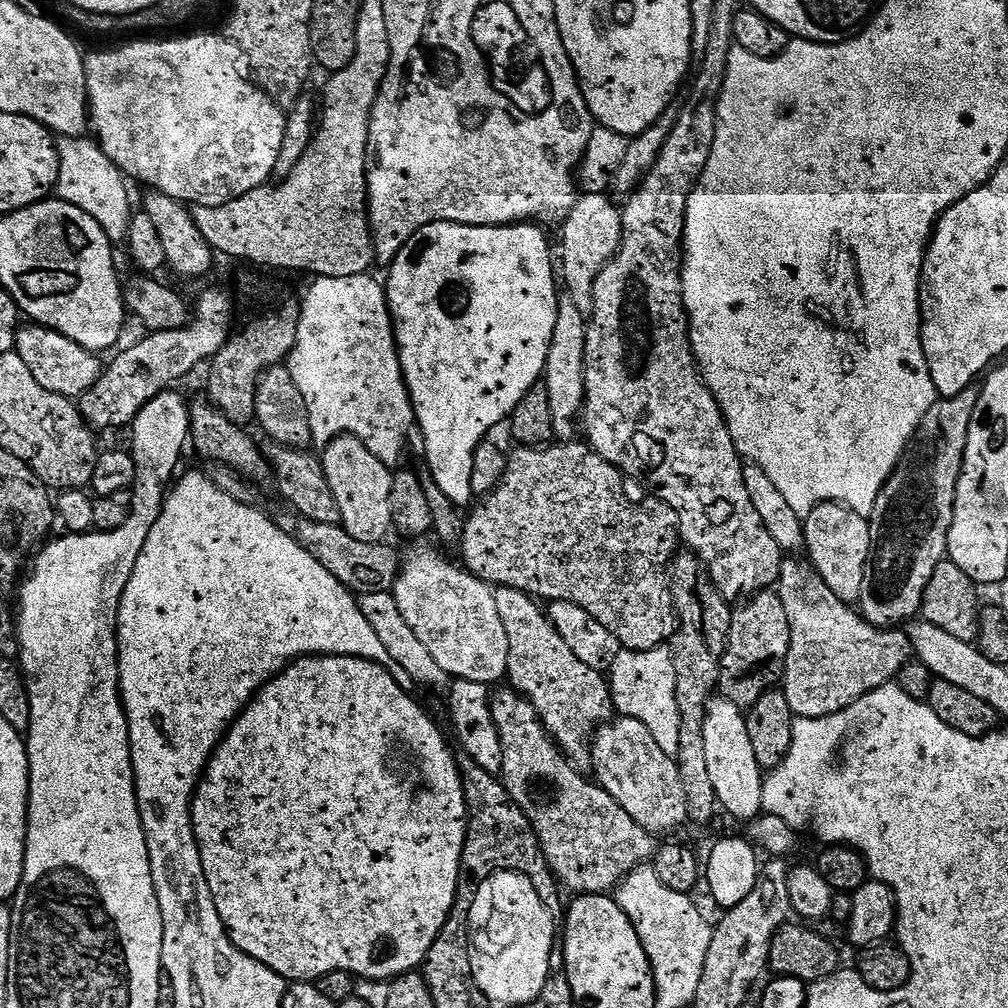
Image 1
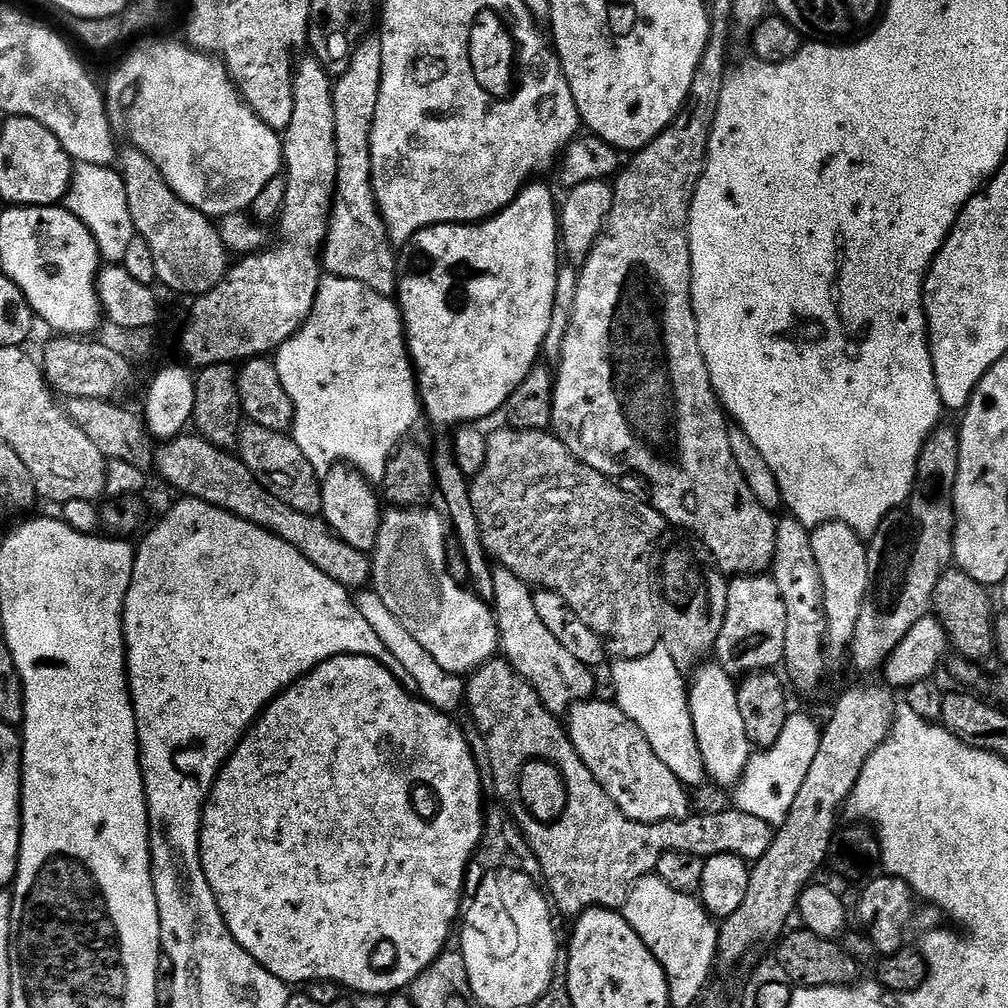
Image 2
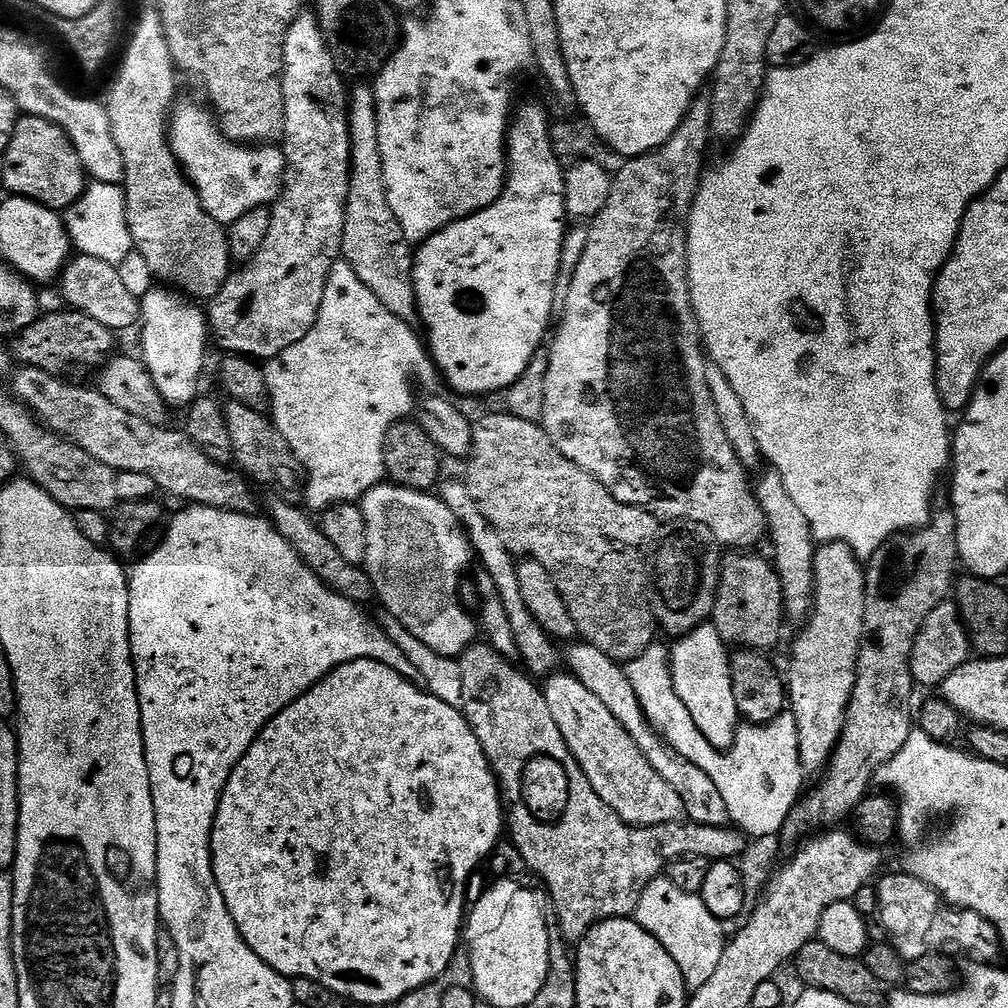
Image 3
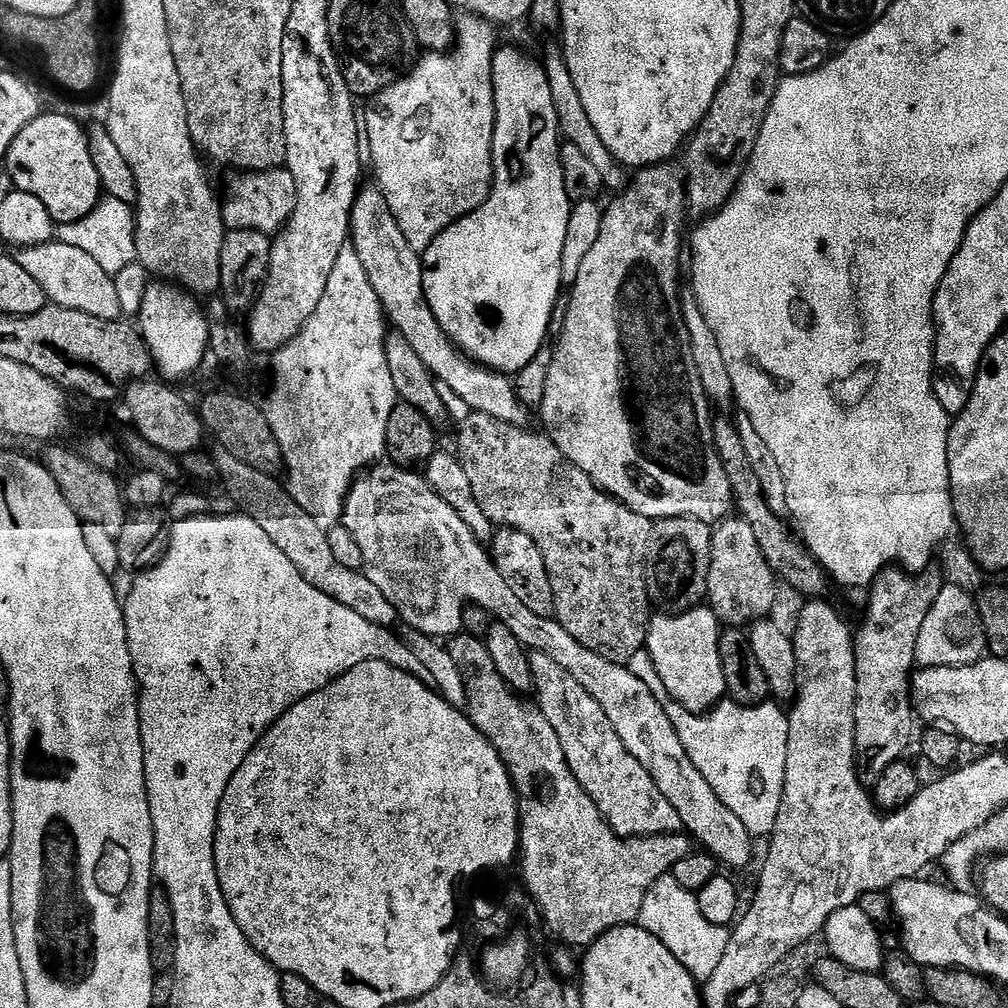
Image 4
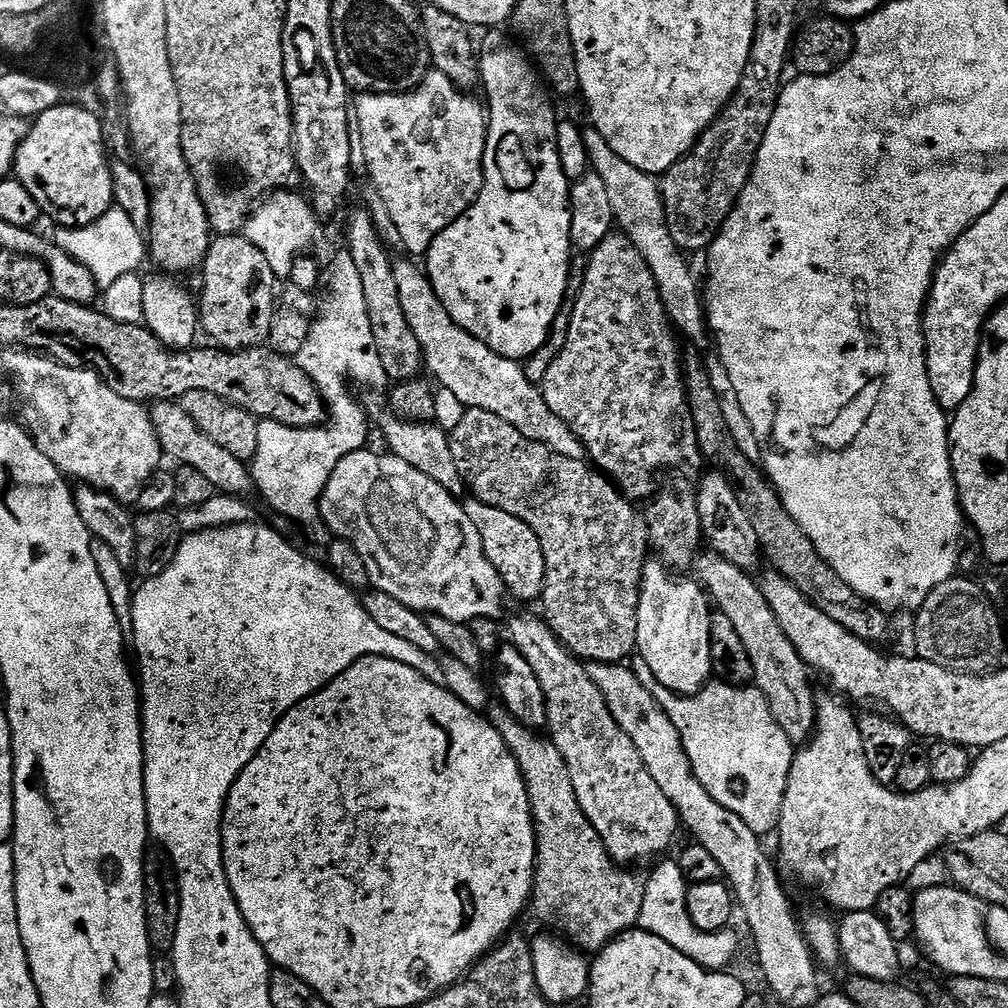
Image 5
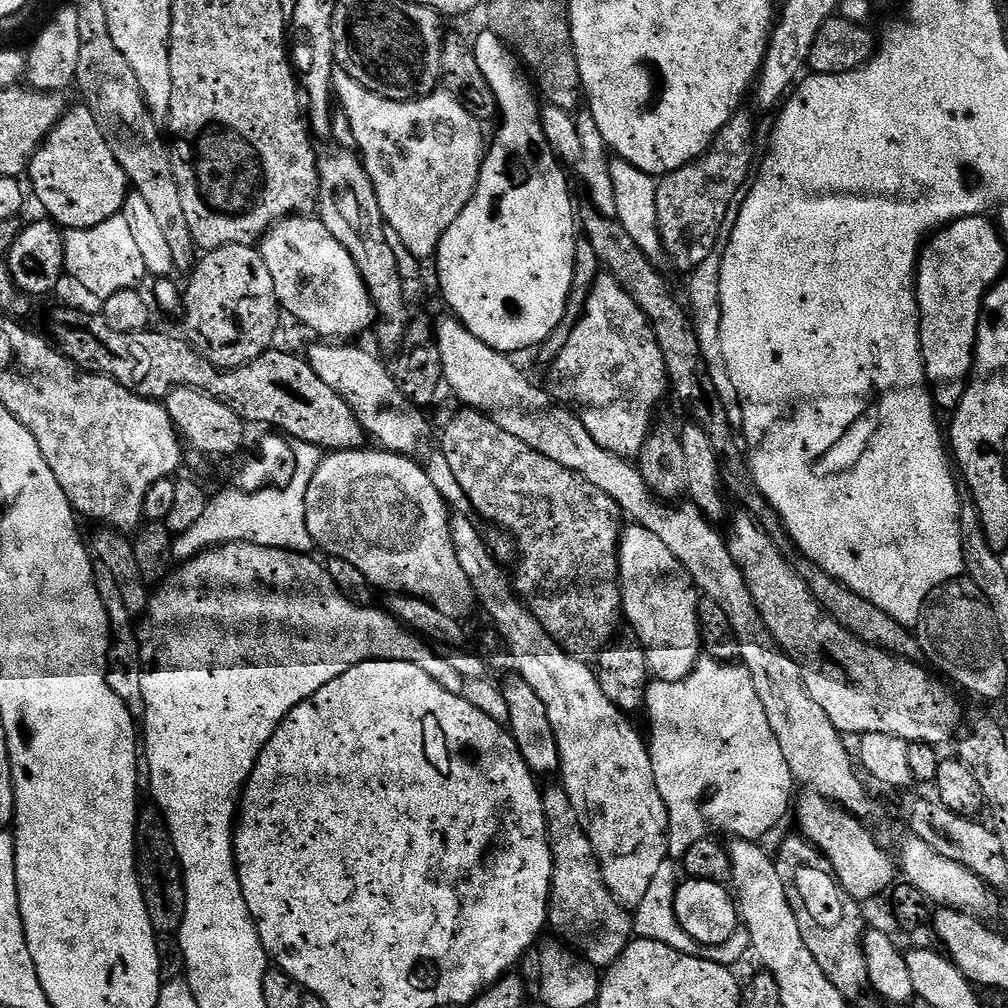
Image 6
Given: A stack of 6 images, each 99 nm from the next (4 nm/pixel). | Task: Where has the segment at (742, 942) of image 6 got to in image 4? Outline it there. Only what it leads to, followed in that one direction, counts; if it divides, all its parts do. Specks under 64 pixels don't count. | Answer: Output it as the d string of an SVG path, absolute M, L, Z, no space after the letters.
M671 874L658 878L654 886L650 886L648 893L644 895L642 910L640 911L639 927L645 928L690 974L697 982L706 982L718 970L722 962L722 954L726 954L726 946L732 937L731 931L725 925L706 922L702 910L698 906L698 898L695 892L678 886L678 882Z

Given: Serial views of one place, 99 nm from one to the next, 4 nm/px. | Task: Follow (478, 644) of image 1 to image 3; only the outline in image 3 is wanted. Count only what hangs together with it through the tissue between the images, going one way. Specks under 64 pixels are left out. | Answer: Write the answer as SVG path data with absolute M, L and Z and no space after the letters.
M382 482L377 488L371 488L359 501L358 507L366 524L366 558L363 567L372 581L375 595L384 603L383 611L400 621L402 626L412 628L420 642L426 643L436 653L443 656L459 657L461 653L475 643L478 626L475 619L465 611L457 599L446 596L438 601L438 592L442 586L443 572L464 572L470 560L470 548L460 523L450 514L450 510L440 501L439 495L428 492L415 492L413 488L402 488L398 484Z

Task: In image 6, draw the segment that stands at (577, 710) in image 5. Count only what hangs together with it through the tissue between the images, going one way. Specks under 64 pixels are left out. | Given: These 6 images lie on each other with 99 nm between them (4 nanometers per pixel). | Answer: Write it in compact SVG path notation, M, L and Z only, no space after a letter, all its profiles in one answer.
M456 514L451 517L452 522L452 541L454 542L454 550L458 554L458 558L462 562L462 570L466 570L468 581L472 584L473 593L478 597L478 604L488 611L488 616L493 625L499 631L504 633L504 643L509 652L512 654L515 671L522 677L526 678L526 682L530 682L530 686L534 686L534 694L538 694L538 698L542 698L542 703L546 706L546 714L550 714L550 726L554 726L554 738L558 738L558 754L560 755L560 771L559 775L564 776L562 786L568 791L568 797L577 812L584 826L585 832L588 833L592 849L596 852L596 860L600 864L600 873L606 882L606 886L614 893L617 900L629 910L635 910L642 902L642 898L646 894L646 889L650 887L650 882L654 878L654 874L658 874L658 866L662 866L664 860L669 859L668 854L668 808L664 804L662 794L658 794L658 786L654 782L654 770L652 769L652 754L649 745L642 737L636 733L636 728L631 724L629 717L620 711L618 706L614 706L614 702L610 702L610 698L606 698L606 694L602 690L600 680L597 678L591 663L585 662L581 657L572 656L569 652L557 644L555 638L547 632L542 626L542 622L538 622L538 618L534 618L534 614L528 611L527 607L522 603L516 594L513 581L503 572L501 565L492 557L492 550L487 539L480 537L480 532L474 525L468 521L469 517L464 514Z

